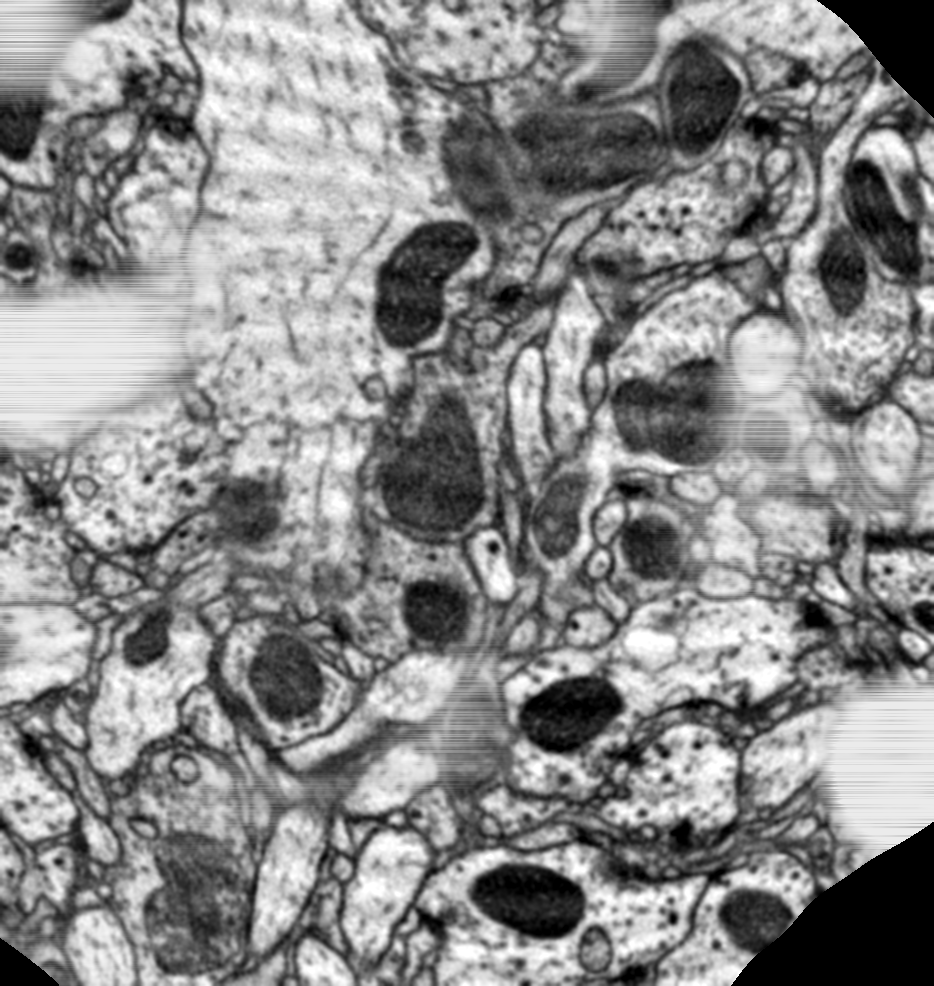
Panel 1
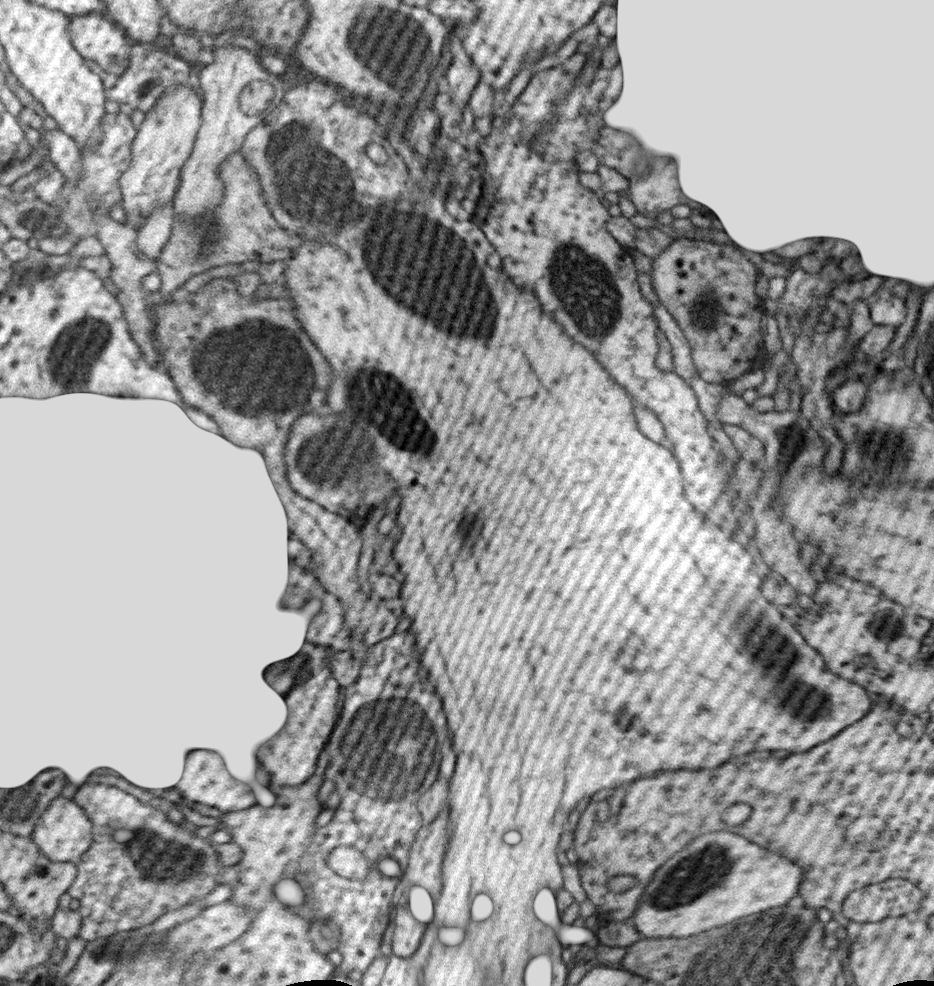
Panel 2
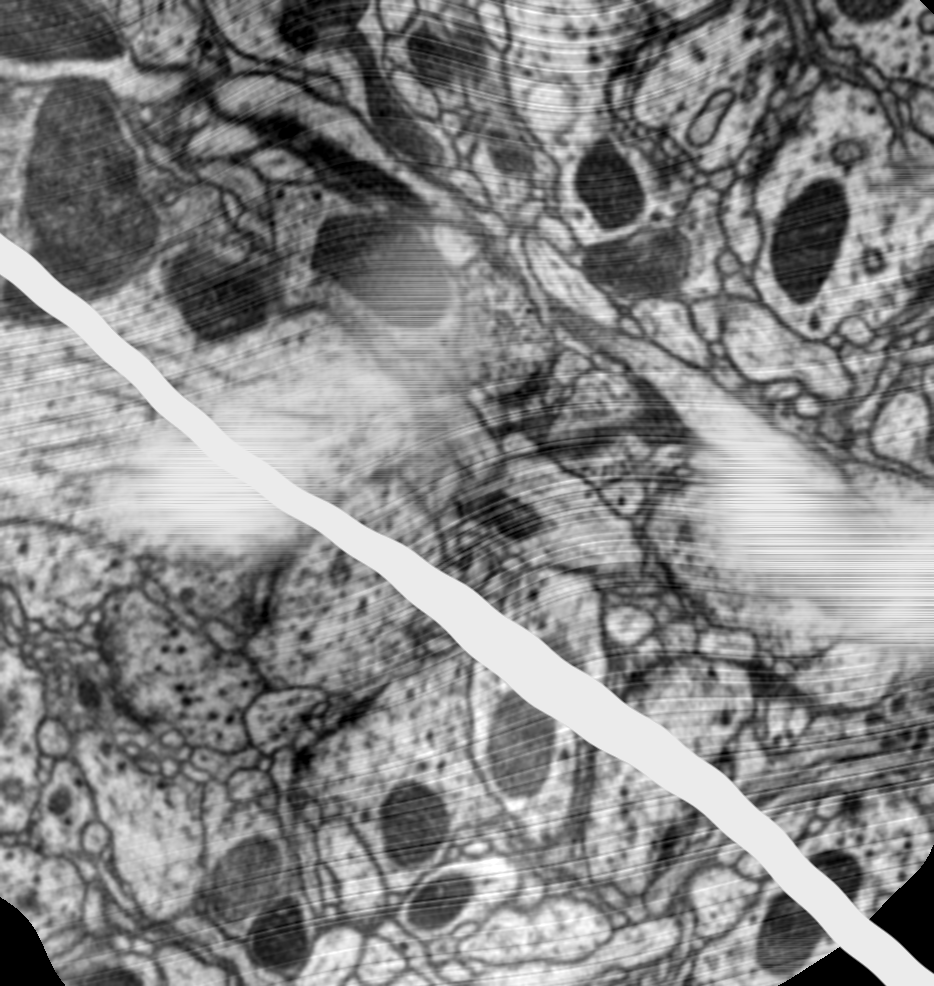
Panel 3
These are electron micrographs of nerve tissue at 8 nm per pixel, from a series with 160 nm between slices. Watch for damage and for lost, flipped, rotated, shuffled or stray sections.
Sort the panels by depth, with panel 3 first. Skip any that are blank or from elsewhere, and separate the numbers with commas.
3, 1, 2

